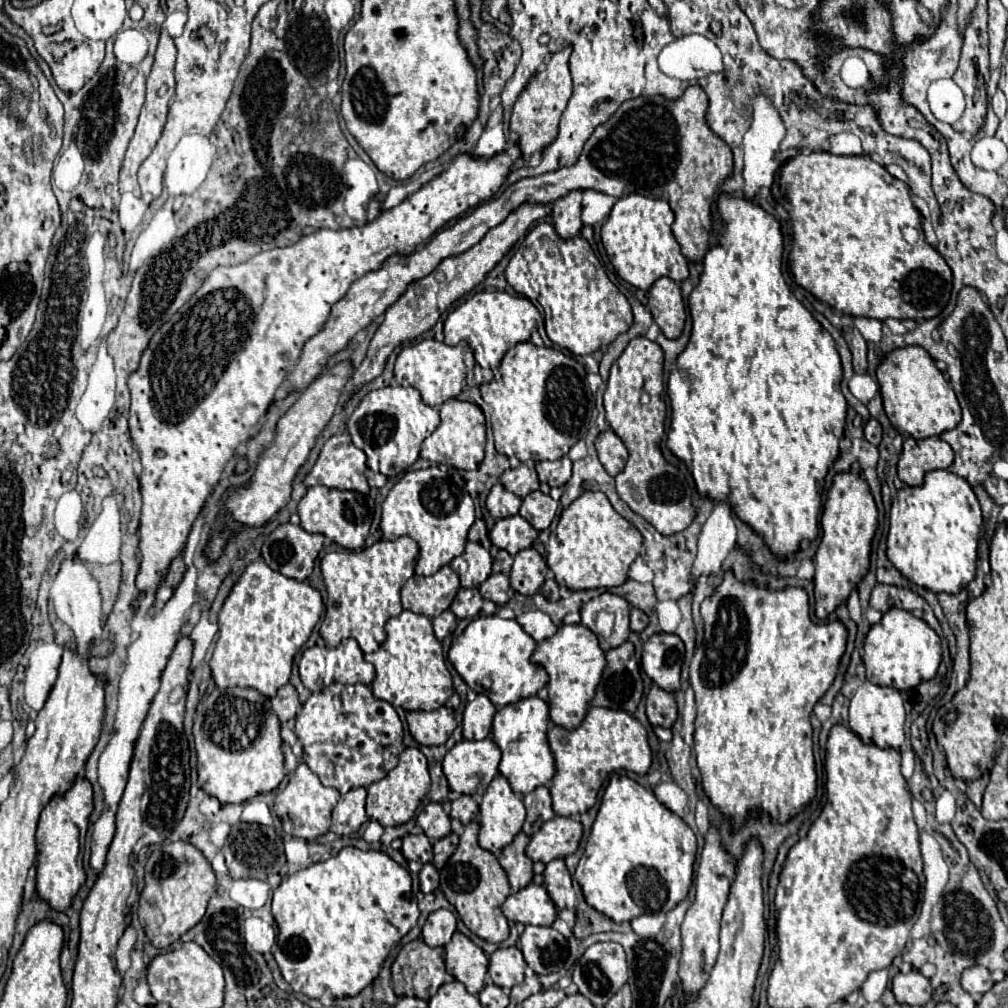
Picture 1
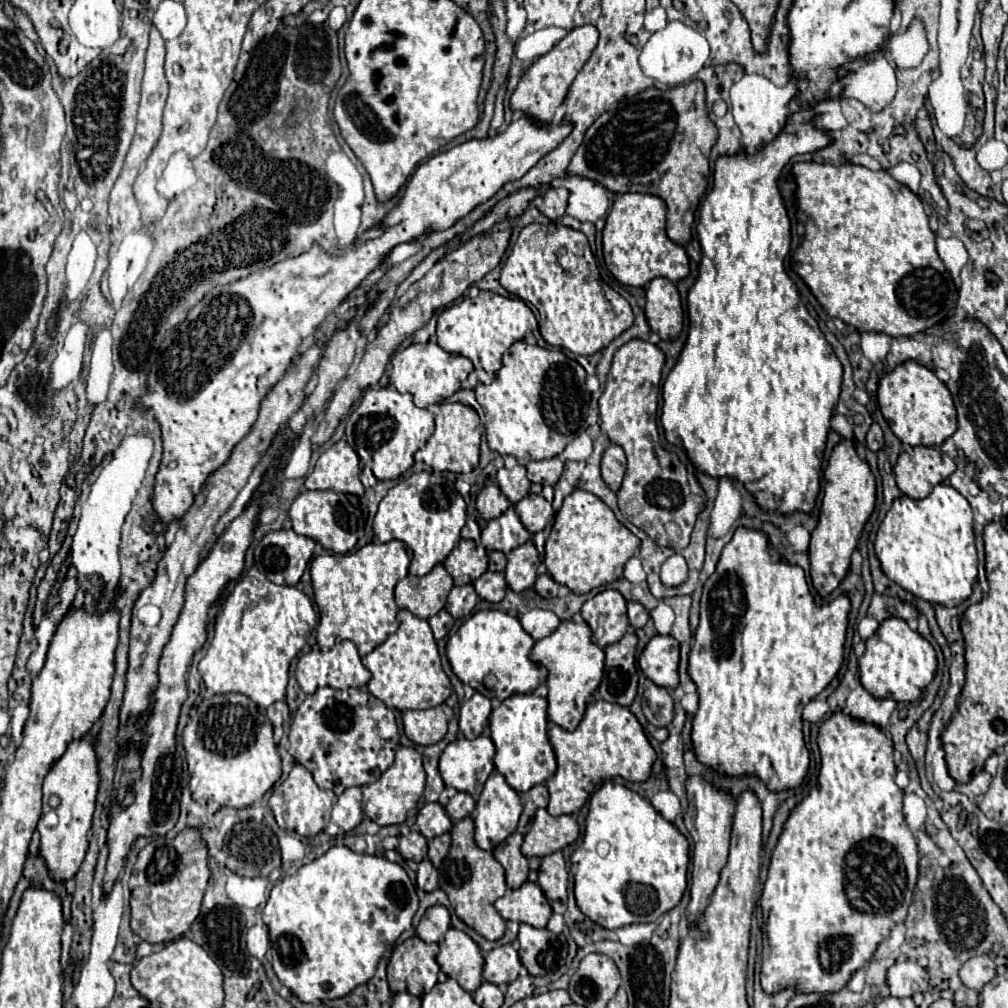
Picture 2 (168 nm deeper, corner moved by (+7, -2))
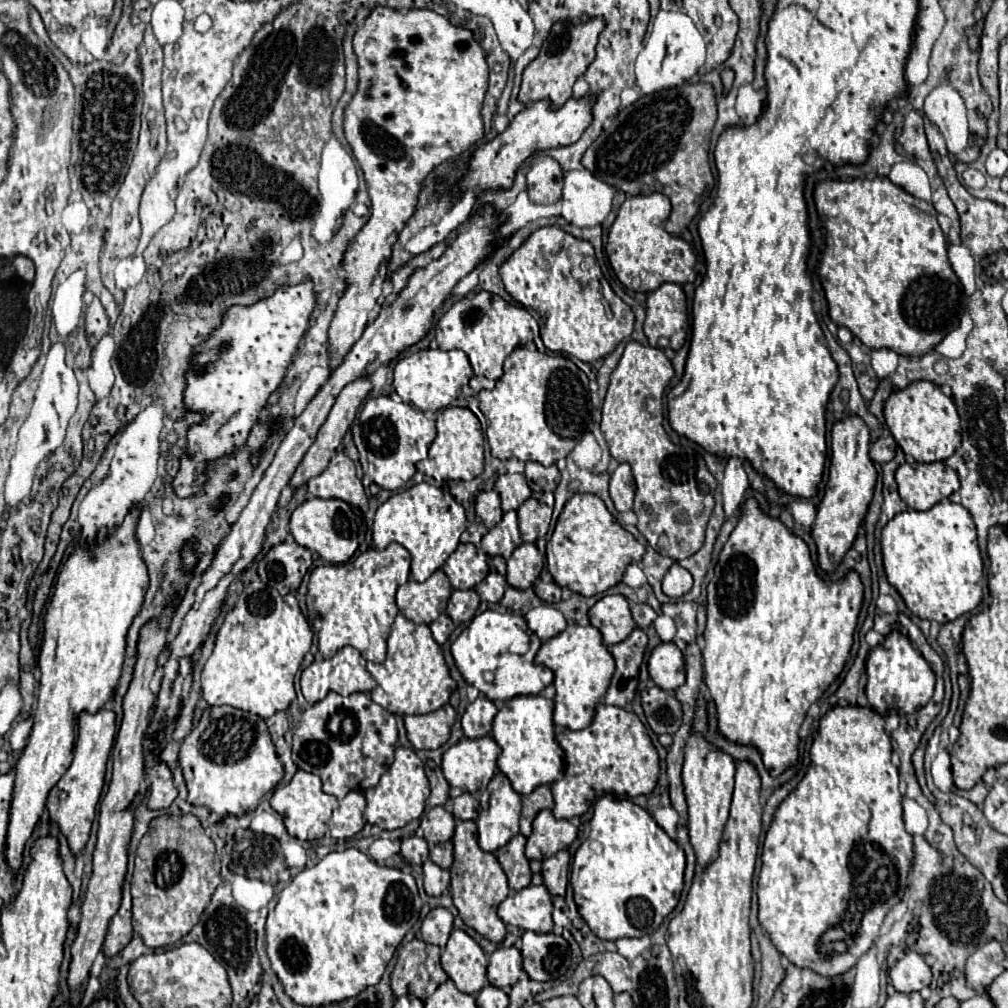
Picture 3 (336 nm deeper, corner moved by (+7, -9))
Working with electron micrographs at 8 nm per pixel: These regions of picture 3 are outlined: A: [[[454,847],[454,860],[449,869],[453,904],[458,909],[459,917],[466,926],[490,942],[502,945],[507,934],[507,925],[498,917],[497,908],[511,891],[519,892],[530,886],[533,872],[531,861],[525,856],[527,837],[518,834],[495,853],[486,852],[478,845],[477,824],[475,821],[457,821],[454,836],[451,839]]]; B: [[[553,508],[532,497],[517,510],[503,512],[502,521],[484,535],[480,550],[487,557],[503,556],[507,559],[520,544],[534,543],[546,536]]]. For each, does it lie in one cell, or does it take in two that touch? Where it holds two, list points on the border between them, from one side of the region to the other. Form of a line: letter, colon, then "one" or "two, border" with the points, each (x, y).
A: two, border (495, 853), (497, 862), (503, 869), (508, 887), (511, 890)
B: two, border (515, 510), (518, 529), (523, 542)

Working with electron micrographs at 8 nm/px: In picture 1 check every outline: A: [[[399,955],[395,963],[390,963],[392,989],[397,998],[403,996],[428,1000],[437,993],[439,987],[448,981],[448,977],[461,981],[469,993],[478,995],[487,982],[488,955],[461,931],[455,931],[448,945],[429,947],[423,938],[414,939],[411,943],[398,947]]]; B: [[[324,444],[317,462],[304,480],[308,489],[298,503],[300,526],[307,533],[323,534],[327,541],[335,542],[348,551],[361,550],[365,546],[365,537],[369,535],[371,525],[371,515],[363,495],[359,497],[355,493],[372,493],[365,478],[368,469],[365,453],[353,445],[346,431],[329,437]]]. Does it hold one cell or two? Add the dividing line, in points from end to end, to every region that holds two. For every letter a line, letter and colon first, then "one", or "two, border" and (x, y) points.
A: two, border (444, 948), (443, 962), (447, 977)
B: two, border (308, 487), (314, 484), (322, 484), (331, 488), (354, 491)

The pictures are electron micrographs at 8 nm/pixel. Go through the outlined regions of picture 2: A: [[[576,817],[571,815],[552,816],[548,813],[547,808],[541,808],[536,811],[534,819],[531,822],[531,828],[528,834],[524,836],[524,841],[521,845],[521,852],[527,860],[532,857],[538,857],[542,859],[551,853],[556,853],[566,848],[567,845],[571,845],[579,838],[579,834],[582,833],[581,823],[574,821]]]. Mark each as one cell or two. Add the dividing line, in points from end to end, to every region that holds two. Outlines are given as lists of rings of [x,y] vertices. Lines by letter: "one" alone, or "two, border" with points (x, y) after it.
A: one

